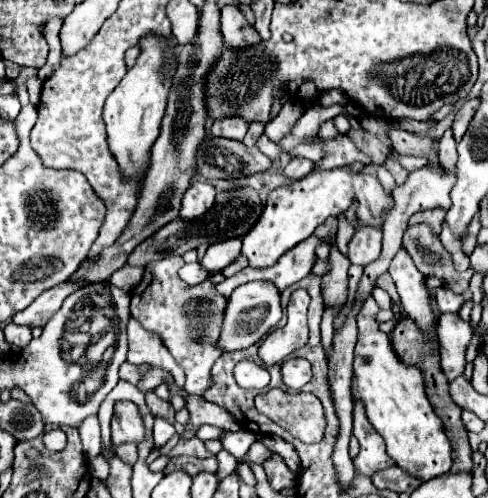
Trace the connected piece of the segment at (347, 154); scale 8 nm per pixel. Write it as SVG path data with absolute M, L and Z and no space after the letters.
M338 135L336 139L326 141L326 155L316 163L316 169L336 169L352 161L362 161L364 165L370 163L368 157L362 155L346 135Z

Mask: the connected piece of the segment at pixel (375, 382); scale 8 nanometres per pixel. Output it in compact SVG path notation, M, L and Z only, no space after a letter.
M368 295L356 315L358 341L354 349L352 397L354 403L364 405L370 425L386 441L386 451L396 461L396 465L406 469L410 475L428 481L450 471L450 441L444 435L440 417L434 413L434 407L428 401L422 371L398 357L390 335L380 331L380 323L376 321L378 311L378 303L372 295Z

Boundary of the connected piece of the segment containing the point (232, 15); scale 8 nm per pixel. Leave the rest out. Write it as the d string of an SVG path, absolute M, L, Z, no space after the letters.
M222 5L220 33L224 37L224 45L250 45L260 41L258 31L246 21L246 17L234 5Z

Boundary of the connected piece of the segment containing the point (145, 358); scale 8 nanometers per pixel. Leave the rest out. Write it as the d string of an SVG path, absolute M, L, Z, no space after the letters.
M130 319L127 325L127 337L130 341L130 351L127 353L126 361L134 365L150 364L167 370L170 374L176 375L174 380L177 386L182 389L185 383L185 373L176 363L175 359L164 351L160 337L156 333L148 333L138 325L138 321Z

